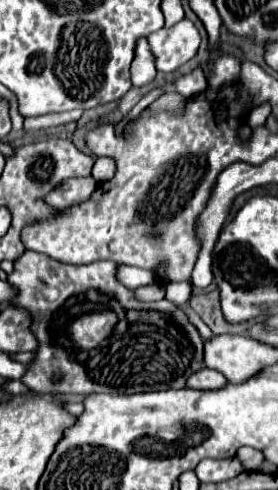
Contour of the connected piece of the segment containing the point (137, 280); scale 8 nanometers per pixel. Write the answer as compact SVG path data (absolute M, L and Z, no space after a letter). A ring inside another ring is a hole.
M119 266L119 280L125 282L125 286L131 288L139 288L139 286L147 286L147 284L155 284L157 282L157 274L151 270L143 270L143 268L131 268L131 266Z

